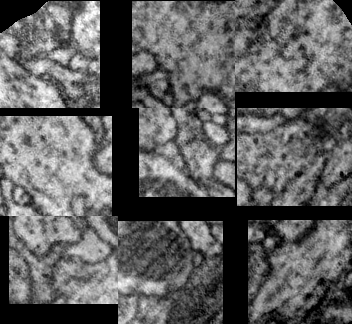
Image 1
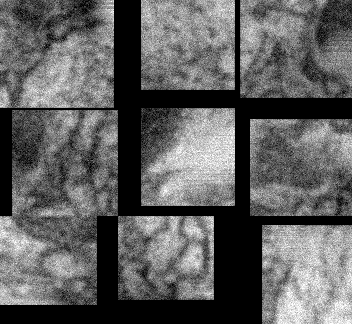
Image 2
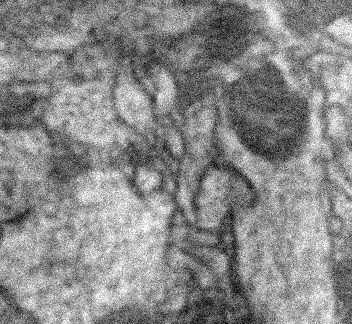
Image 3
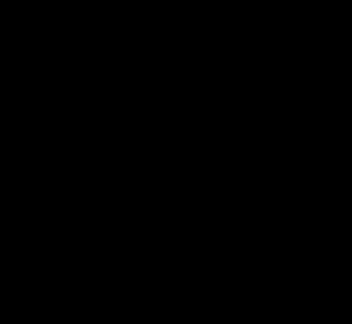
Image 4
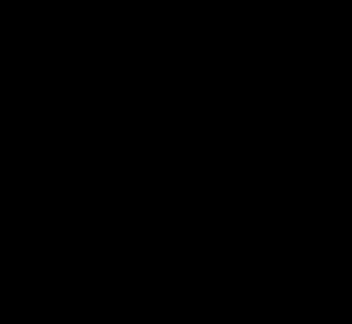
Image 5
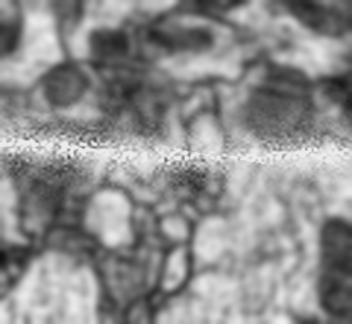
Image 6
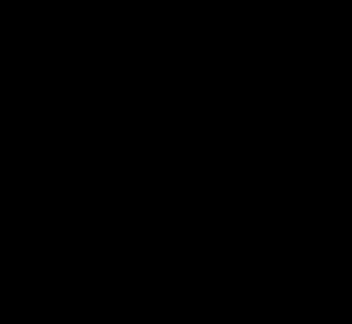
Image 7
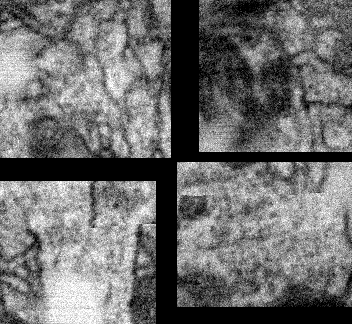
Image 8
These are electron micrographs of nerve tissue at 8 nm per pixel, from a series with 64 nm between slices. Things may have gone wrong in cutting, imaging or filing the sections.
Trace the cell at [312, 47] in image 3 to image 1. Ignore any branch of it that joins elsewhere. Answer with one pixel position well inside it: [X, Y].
[191, 314]

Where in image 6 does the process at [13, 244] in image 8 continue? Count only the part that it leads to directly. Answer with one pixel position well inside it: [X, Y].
[106, 215]

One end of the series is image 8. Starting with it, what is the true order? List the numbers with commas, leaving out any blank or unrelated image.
8, 3, 1, 2, 6

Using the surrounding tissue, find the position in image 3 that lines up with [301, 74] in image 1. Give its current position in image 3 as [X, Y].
[11, 153]

